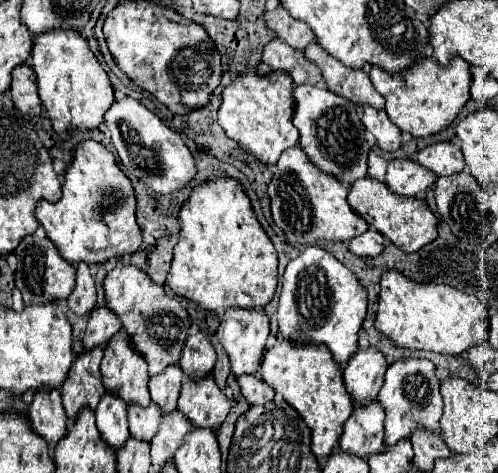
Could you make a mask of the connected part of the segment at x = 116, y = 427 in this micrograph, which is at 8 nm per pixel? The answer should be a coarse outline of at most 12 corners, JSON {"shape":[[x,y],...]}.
{"shape":[[107,392],[95,408],[101,438],[119,450],[129,438],[127,404]]}

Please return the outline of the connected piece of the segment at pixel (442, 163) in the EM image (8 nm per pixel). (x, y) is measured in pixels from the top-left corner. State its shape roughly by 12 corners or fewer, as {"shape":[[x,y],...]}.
{"shape":[[437,142],[417,154],[417,162],[439,176],[465,170],[453,142]]}

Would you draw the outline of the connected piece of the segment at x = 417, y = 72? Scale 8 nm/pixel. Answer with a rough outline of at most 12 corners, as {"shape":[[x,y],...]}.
{"shape":[[423,58],[371,68],[389,120],[415,138],[445,130],[471,98],[471,68]]}

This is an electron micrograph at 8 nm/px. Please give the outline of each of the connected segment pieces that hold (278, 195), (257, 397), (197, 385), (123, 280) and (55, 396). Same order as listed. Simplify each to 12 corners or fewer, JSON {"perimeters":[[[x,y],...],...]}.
{"perimeters":[[[301,146],[267,190],[291,244],[349,242],[369,226]],[[241,376],[241,394],[251,406],[267,404],[275,392],[259,376]],[[213,376],[185,380],[179,412],[193,428],[217,432],[229,400]],[[131,264],[105,276],[149,376],[177,366],[191,326],[183,304]],[[59,390],[37,392],[31,428],[49,446],[67,434]]]}

